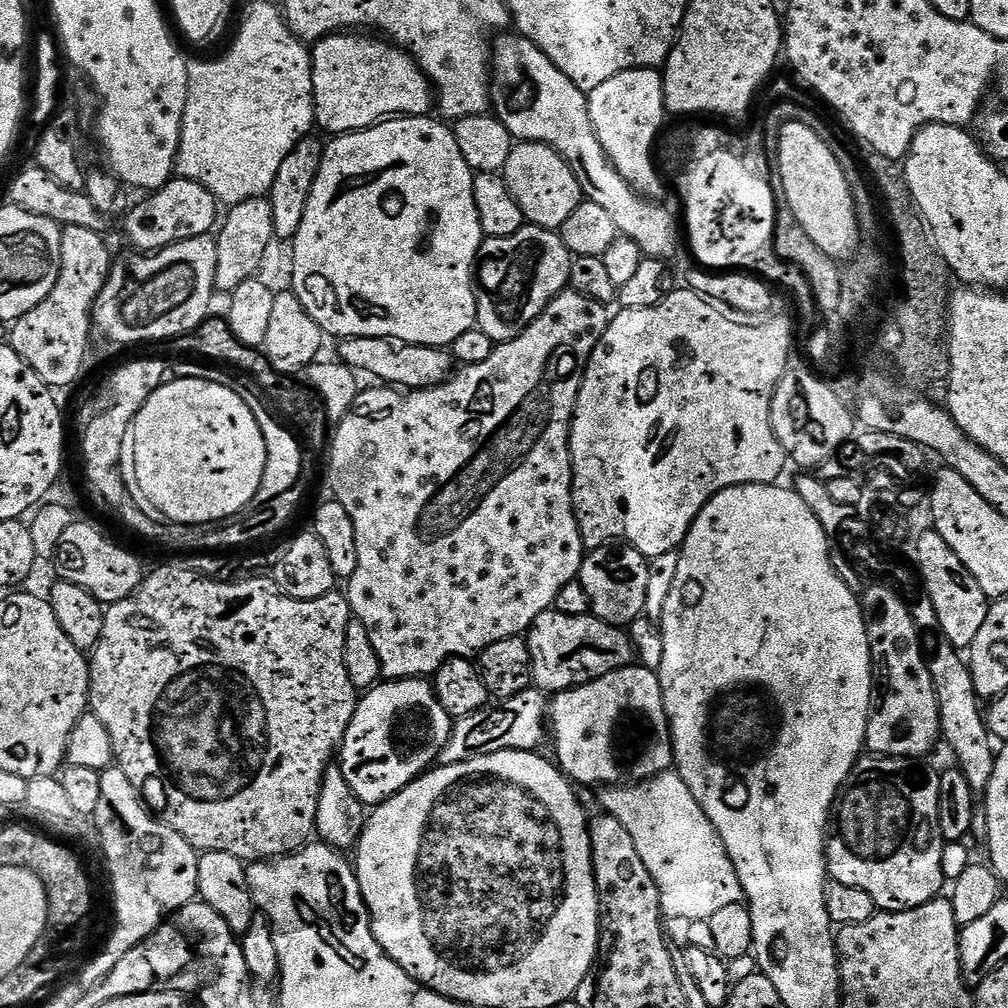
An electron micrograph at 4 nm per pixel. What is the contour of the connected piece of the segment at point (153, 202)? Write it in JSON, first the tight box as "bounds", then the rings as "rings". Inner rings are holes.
{"bounds":[123,178,218,254],"rings":[[[173,178],[145,195],[141,204],[133,203],[123,217],[124,236],[133,244],[135,251],[140,254],[156,252],[171,244],[177,244],[190,238],[209,235],[217,227],[216,208],[218,201],[206,186],[193,180]]]}

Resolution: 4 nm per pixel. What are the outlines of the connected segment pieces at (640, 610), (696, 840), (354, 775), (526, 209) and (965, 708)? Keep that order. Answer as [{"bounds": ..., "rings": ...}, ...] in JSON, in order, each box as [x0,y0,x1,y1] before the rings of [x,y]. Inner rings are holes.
[{"bounds":[578,546,652,626],"rings":[[[631,546],[591,549],[585,555],[578,577],[580,584],[586,590],[586,595],[590,597],[591,615],[598,617],[602,622],[617,626],[627,626],[645,615],[648,587],[652,584],[648,564],[646,557]]]},{"bounds":[601,770,745,922],"rings":[[[669,770],[641,784],[608,786],[601,792],[601,809],[626,826],[626,834],[646,862],[646,870],[650,870],[660,891],[665,917],[683,922],[709,920],[718,910],[745,899],[744,887],[718,830],[714,830],[679,772]]]},{"bounds":[338,679,453,804],"rings":[[[427,679],[381,682],[359,697],[344,743],[338,749],[338,767],[361,804],[385,804],[439,761],[453,723]]]},{"bounds":[502,143,582,230],"rings":[[[517,143],[510,158],[506,158],[502,175],[510,186],[510,194],[514,194],[518,206],[522,206],[525,221],[537,228],[558,230],[582,203],[580,183],[574,170],[546,144]]]},{"bounds":[928,639,997,793],"rings":[[[939,639],[936,648],[930,652],[928,669],[930,678],[934,682],[934,694],[938,698],[940,711],[940,730],[943,739],[948,740],[952,752],[956,755],[958,771],[964,775],[966,782],[970,782],[973,793],[987,793],[991,786],[991,778],[995,772],[997,749],[992,749],[994,737],[988,731],[985,713],[980,712],[982,701],[974,690],[974,678],[970,674],[968,665],[952,643],[946,639]]]}]

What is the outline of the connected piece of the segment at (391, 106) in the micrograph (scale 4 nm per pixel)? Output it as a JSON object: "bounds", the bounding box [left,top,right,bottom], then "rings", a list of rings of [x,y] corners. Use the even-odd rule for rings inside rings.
{"bounds":[311,30,434,134],"rings":[[[345,30],[315,41],[311,54],[316,124],[332,132],[328,134],[361,132],[363,128],[379,124],[382,118],[427,116],[433,111],[434,89],[428,75],[420,69],[410,53],[379,35]]]}

